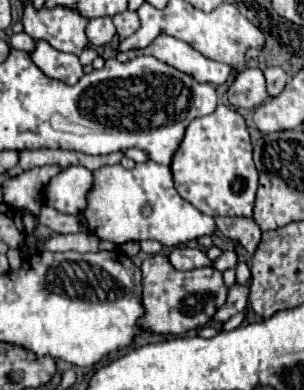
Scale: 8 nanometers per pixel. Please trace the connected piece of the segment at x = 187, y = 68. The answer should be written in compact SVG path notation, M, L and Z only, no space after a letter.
M159 36L151 46L143 48L143 50L121 52L121 54L117 54L117 58L121 62L127 62L141 54L155 56L157 60L161 60L161 62L193 76L197 82L205 82L205 84L215 84L215 86L225 84L231 74L231 68L227 64L205 58L195 48L191 48L187 42L177 40L173 36Z

